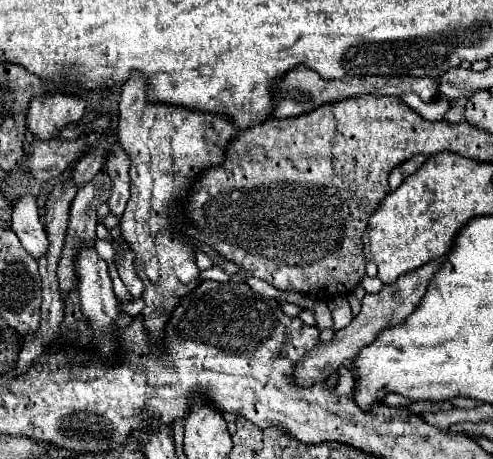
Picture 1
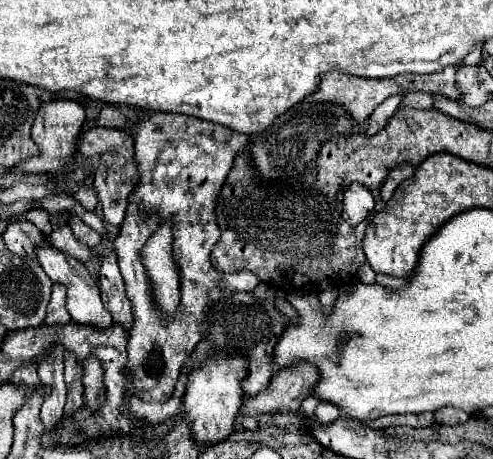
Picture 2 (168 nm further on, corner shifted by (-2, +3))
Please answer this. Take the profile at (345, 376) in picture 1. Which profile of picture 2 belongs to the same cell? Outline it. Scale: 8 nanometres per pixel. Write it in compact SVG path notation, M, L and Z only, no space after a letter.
M319 402L317 410L315 410L315 416L317 416L319 420L323 420L323 422L333 422L335 418L341 416L341 410L339 410L339 406L335 406L333 402Z

